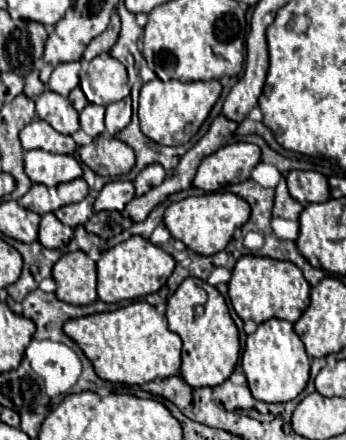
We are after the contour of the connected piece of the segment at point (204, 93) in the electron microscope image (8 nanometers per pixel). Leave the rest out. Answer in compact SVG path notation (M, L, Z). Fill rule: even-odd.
M152 80L142 86L140 90L140 108L138 108L138 118L140 118L140 128L142 132L150 138L156 140L158 144L164 146L180 146L186 144L204 124L208 118L212 106L216 104L220 96L220 82L218 80L208 80L208 82L180 82L180 80Z

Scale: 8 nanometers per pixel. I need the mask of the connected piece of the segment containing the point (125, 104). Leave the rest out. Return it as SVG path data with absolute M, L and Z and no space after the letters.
M130 98L106 106L106 132L110 136L116 136L120 130L124 130L130 124L130 116L132 116Z

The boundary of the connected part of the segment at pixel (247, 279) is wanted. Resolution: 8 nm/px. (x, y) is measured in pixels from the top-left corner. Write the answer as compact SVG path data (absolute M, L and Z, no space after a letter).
M246 254L238 258L228 286L230 286L228 296L234 312L242 320L254 320L256 324L270 318L296 322L310 304L310 284L302 276L300 268L296 268L296 264L288 260L274 260L266 256Z

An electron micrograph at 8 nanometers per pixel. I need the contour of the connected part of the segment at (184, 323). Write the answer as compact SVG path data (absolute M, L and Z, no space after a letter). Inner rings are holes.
M186 278L168 298L166 318L168 328L176 332L184 342L180 376L186 380L186 384L190 384L192 388L222 384L232 374L240 354L238 330L234 320L230 318L222 294L200 278Z

